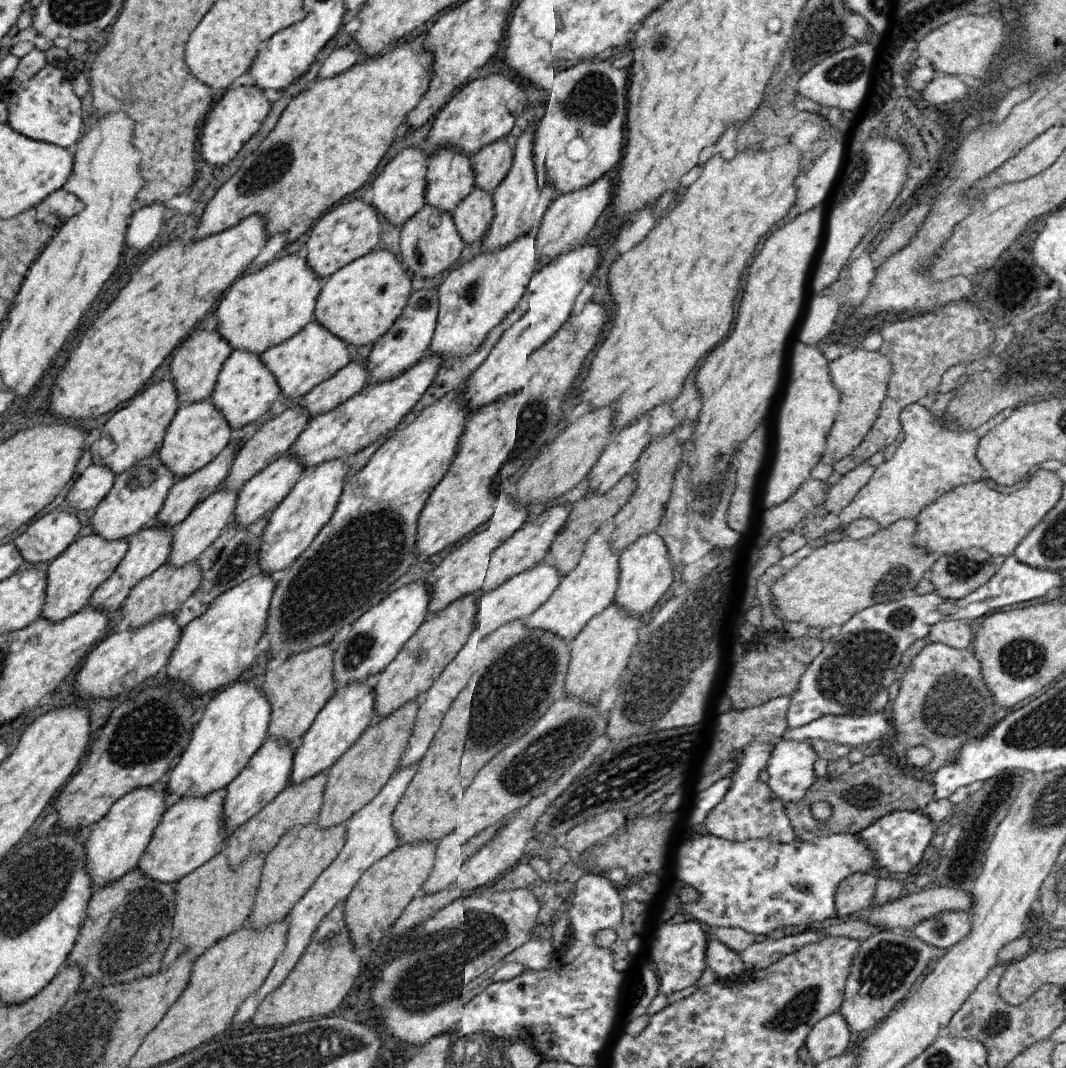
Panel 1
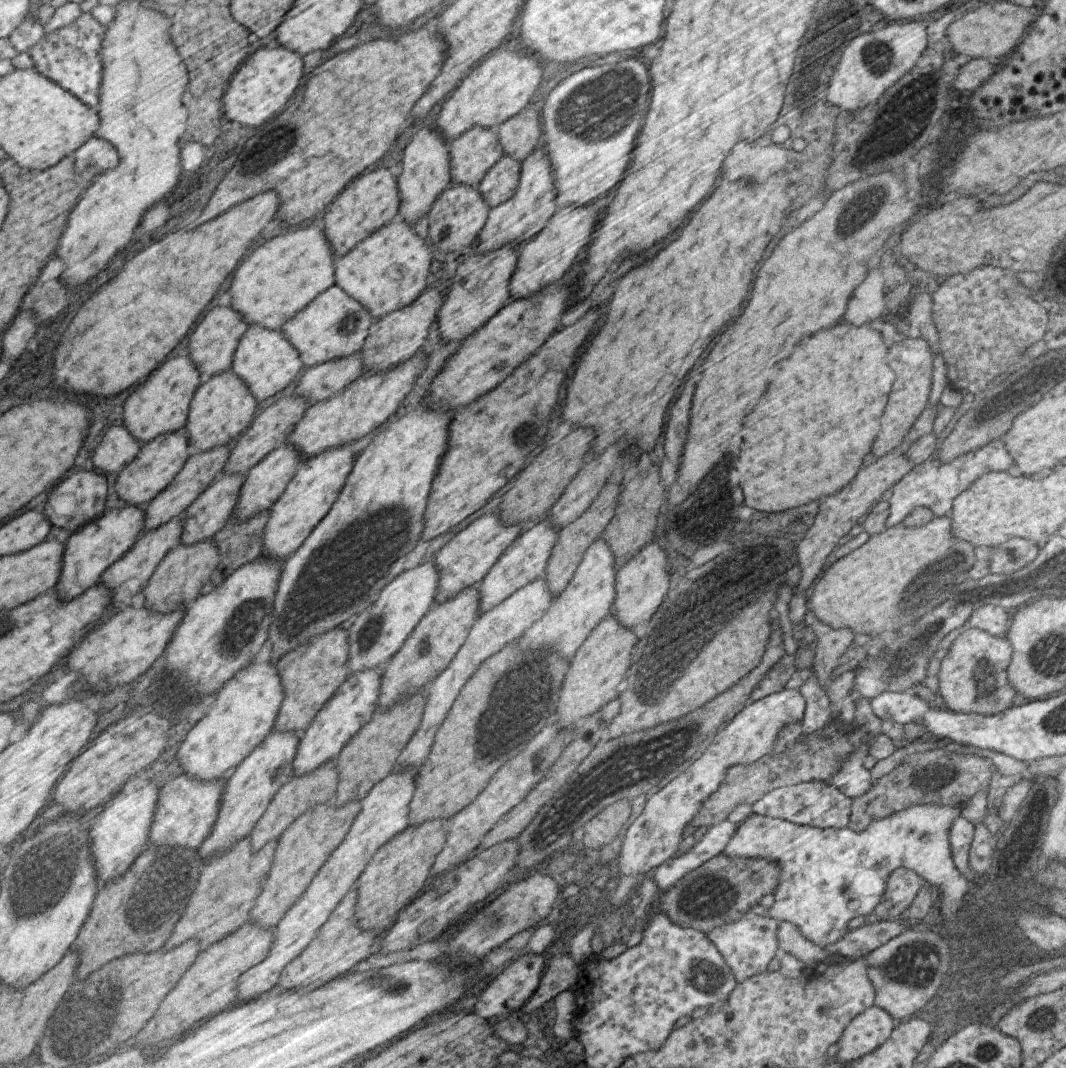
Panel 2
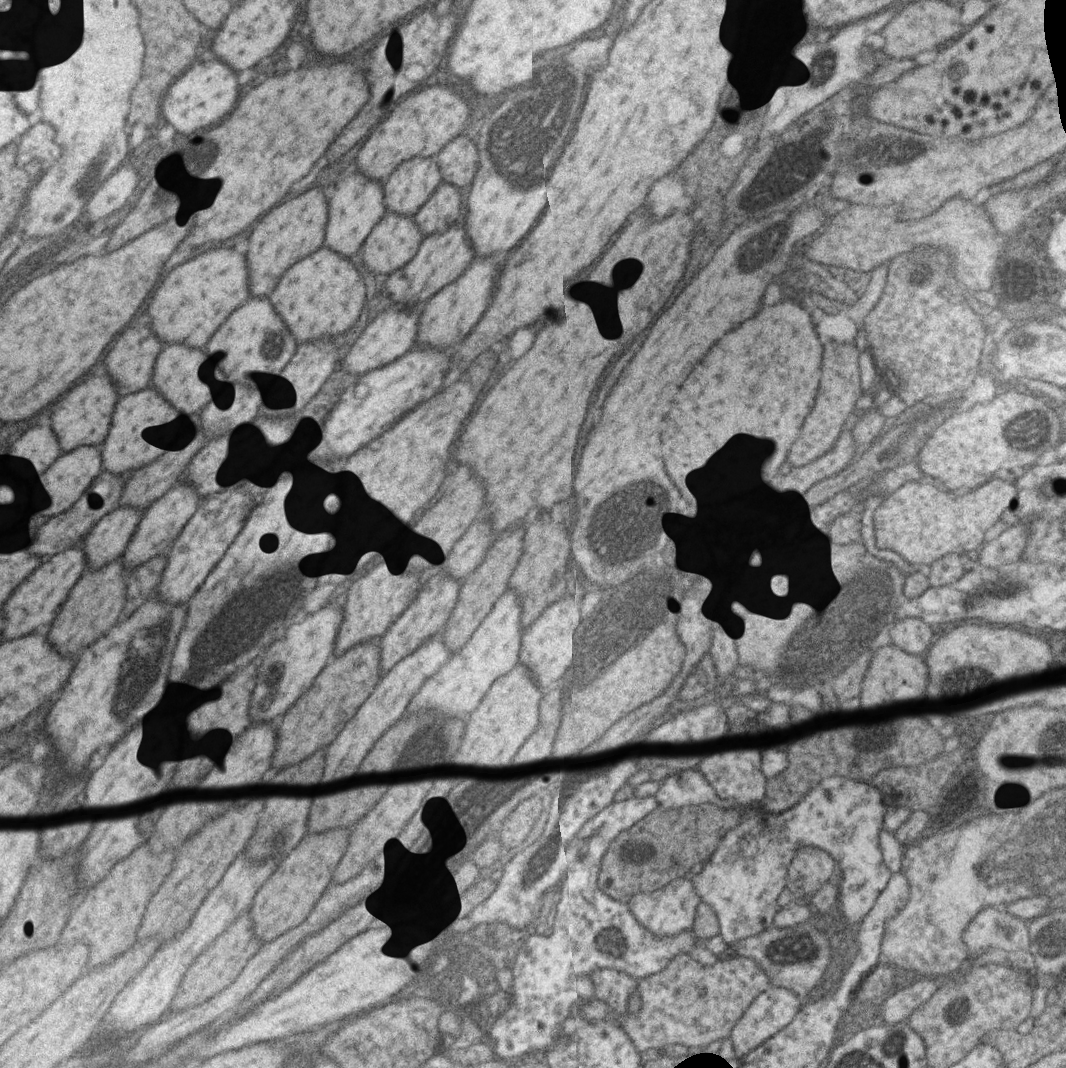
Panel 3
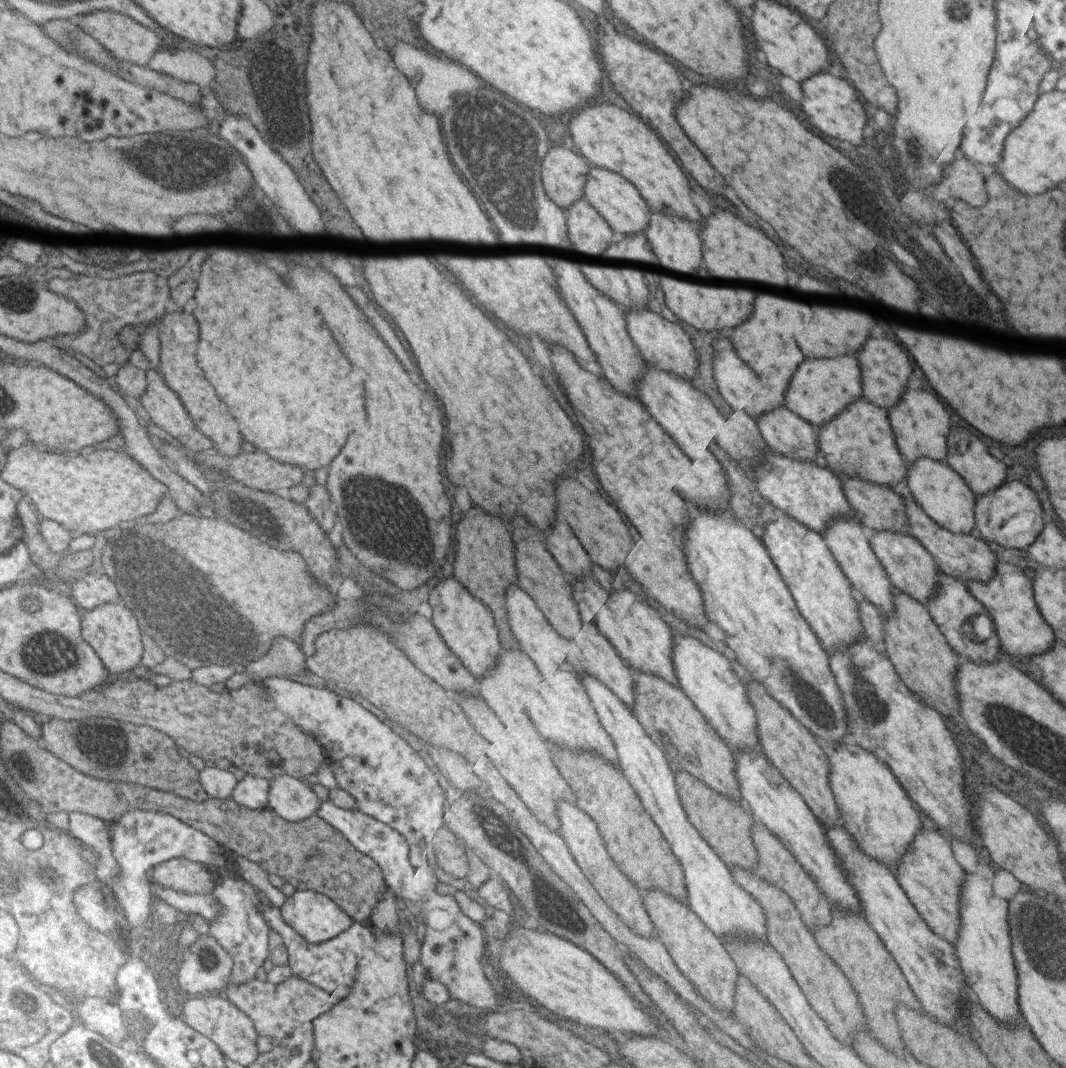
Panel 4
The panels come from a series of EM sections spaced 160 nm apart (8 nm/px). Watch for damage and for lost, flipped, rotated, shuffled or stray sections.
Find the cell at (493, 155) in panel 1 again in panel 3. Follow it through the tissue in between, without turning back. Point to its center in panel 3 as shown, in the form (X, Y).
(458, 162)

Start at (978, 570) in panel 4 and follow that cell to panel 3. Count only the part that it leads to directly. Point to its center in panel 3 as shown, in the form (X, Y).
(59, 533)

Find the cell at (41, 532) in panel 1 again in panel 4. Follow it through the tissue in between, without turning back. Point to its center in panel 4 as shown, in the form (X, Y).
(1012, 517)

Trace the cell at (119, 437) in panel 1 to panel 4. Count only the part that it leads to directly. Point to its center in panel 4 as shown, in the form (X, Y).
(921, 428)

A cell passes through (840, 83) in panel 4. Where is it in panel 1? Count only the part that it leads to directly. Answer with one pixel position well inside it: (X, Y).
(234, 118)

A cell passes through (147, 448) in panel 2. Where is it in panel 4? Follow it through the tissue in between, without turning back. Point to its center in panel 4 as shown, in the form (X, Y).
(944, 498)

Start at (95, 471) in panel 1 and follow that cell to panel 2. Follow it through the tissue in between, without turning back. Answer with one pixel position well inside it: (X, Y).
(117, 449)

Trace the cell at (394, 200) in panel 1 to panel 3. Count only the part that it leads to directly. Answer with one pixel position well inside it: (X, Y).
(358, 203)

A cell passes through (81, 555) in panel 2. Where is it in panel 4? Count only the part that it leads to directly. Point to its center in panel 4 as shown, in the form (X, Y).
(1007, 599)

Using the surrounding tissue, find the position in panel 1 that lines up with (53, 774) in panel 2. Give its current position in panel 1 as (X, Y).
(16, 822)

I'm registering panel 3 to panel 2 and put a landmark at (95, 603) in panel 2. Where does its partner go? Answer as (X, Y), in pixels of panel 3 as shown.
(24, 603)

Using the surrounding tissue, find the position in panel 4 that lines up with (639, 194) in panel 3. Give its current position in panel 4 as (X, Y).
(373, 218)

